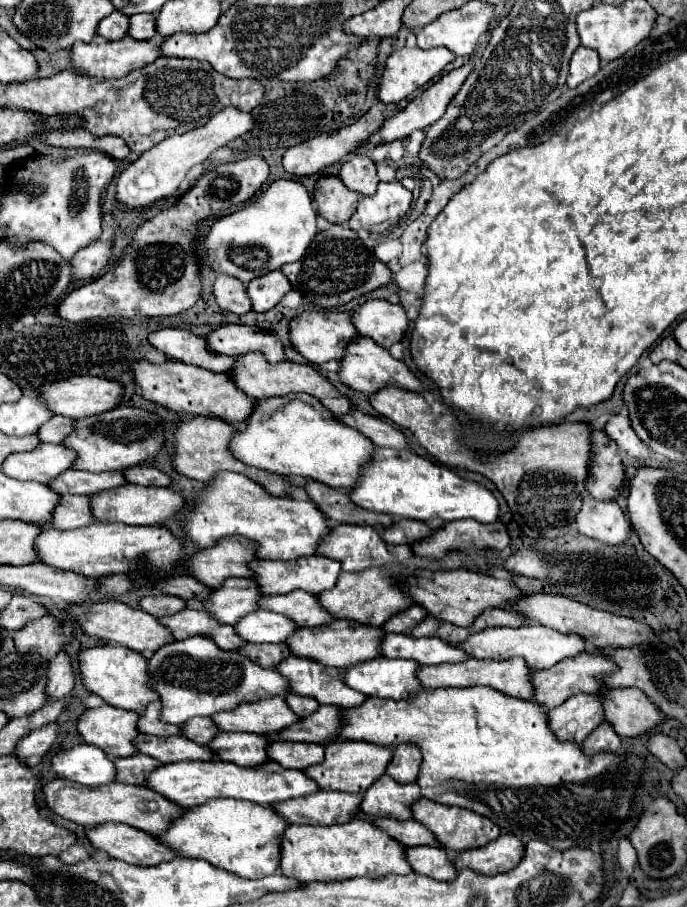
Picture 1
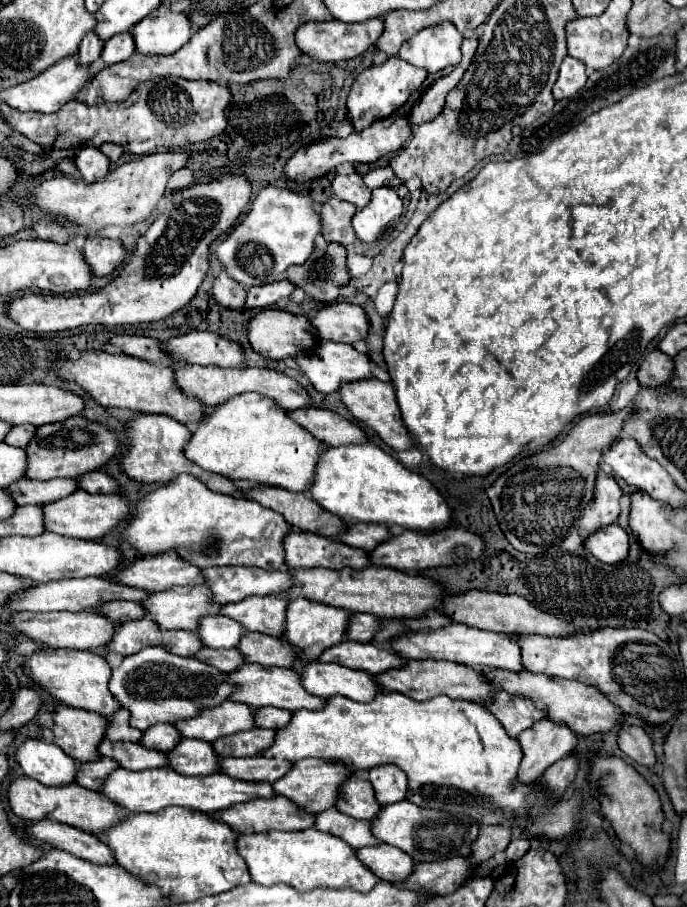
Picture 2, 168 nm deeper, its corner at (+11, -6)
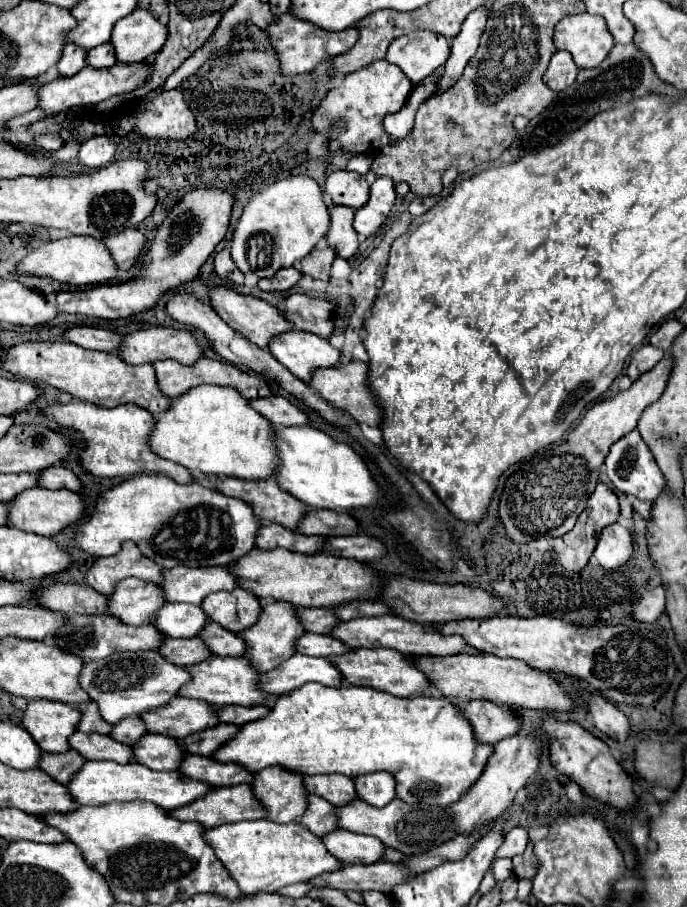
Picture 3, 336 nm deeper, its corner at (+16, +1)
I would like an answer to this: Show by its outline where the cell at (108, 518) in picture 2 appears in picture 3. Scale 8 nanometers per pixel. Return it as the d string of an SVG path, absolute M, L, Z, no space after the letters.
M32 488L24 490L24 494L16 494L16 498L8 502L8 526L40 536L56 536L64 526L78 522L84 516L84 512L86 508L82 496L76 492Z

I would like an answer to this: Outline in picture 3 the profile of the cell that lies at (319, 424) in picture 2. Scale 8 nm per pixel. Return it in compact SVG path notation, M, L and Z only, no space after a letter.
M270 394L268 398L250 400L250 406L256 408L256 412L274 426L304 426L304 424L308 424L308 416L304 410L296 408L290 400L276 396L276 394Z

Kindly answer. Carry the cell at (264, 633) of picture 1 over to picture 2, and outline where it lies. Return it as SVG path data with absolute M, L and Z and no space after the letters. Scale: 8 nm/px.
M211 615L201 619L201 627L197 635L201 637L205 647L211 649L233 649L241 643L241 637L245 635L245 627L239 621L233 621L225 615Z

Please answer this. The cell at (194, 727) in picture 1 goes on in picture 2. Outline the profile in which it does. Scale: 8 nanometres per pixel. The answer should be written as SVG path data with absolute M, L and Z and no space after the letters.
M153 725L151 729L145 731L145 735L141 739L141 745L145 745L147 749L169 751L181 739L183 737L181 737L181 733L179 733L177 727L173 727L173 725Z

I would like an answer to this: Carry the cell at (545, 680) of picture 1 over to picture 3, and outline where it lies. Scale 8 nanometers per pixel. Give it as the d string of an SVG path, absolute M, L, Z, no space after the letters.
M474 700L462 708L480 744L496 744L502 738L514 736L520 730L520 718L506 706L496 706L486 700Z

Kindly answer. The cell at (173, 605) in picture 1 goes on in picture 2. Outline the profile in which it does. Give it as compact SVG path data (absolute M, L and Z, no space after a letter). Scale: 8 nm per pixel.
M109 601L99 609L111 621L133 621L145 617L145 607L133 601Z

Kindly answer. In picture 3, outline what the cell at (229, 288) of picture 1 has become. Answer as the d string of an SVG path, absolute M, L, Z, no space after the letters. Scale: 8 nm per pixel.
M224 248L216 254L214 258L214 270L222 280L228 280L232 284L242 286L244 284L244 274L238 270L238 266L230 258L230 248Z

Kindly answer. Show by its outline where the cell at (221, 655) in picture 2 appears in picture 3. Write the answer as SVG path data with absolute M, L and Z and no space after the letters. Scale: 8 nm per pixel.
M164 638L158 652L164 654L168 662L176 662L178 666L190 666L210 658L210 652L200 638Z

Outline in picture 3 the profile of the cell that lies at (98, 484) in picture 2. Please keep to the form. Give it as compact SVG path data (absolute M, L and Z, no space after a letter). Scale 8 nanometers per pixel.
M62 466L44 468L38 472L38 478L40 478L40 482L38 482L40 488L48 488L48 490L66 488L72 492L80 490L80 480L74 476L74 472L70 472L68 468L62 468Z

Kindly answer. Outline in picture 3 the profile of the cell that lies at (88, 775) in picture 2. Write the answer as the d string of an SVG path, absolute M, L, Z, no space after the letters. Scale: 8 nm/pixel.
M68 750L62 754L44 752L44 758L40 758L40 760L42 760L40 770L48 772L48 776L52 776L52 780L56 780L60 784L68 784L68 778L72 778L86 762L76 750Z

